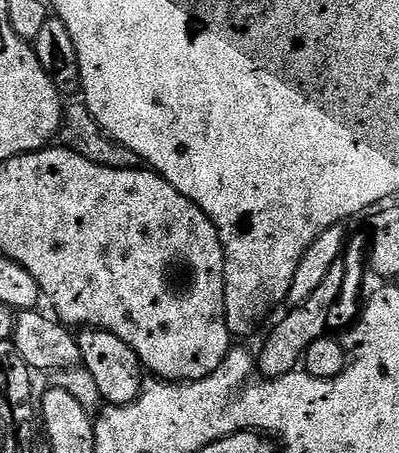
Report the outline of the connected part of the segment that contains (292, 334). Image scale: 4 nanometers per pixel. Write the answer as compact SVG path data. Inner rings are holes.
M342 260L333 263L333 271L319 284L317 291L309 295L302 307L292 308L279 321L279 326L267 337L263 350L257 353L257 369L264 378L274 379L294 374L300 368L303 356L317 339L321 339L328 332L327 324L331 321L331 312L343 293L343 284L347 281L346 264Z

